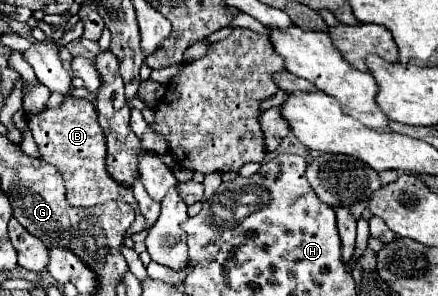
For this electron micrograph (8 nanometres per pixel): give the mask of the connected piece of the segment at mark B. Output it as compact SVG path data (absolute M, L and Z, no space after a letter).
M65 97L63 105L57 109L45 109L39 115L33 115L27 119L27 125L35 137L35 143L39 147L39 155L43 161L53 163L67 187L67 199L73 207L93 207L97 203L105 203L111 199L125 201L133 205L135 209L135 221L127 229L126 236L143 231L145 217L141 217L141 211L137 207L137 201L133 197L131 187L117 185L115 179L107 171L107 141L97 121L97 111L89 101L79 101L75 97Z

